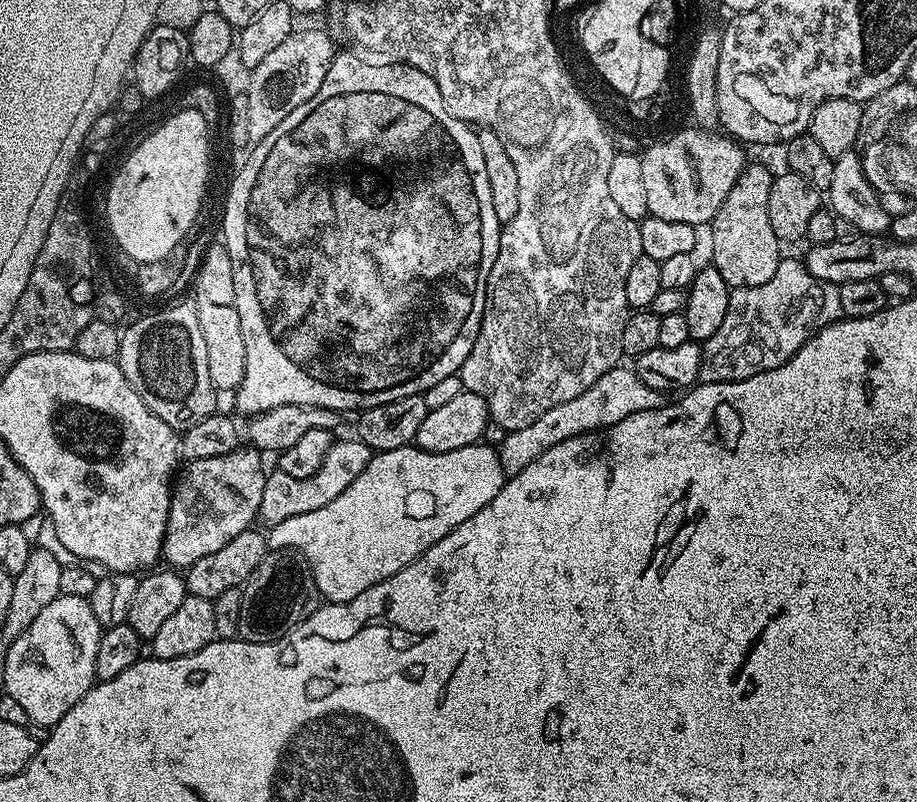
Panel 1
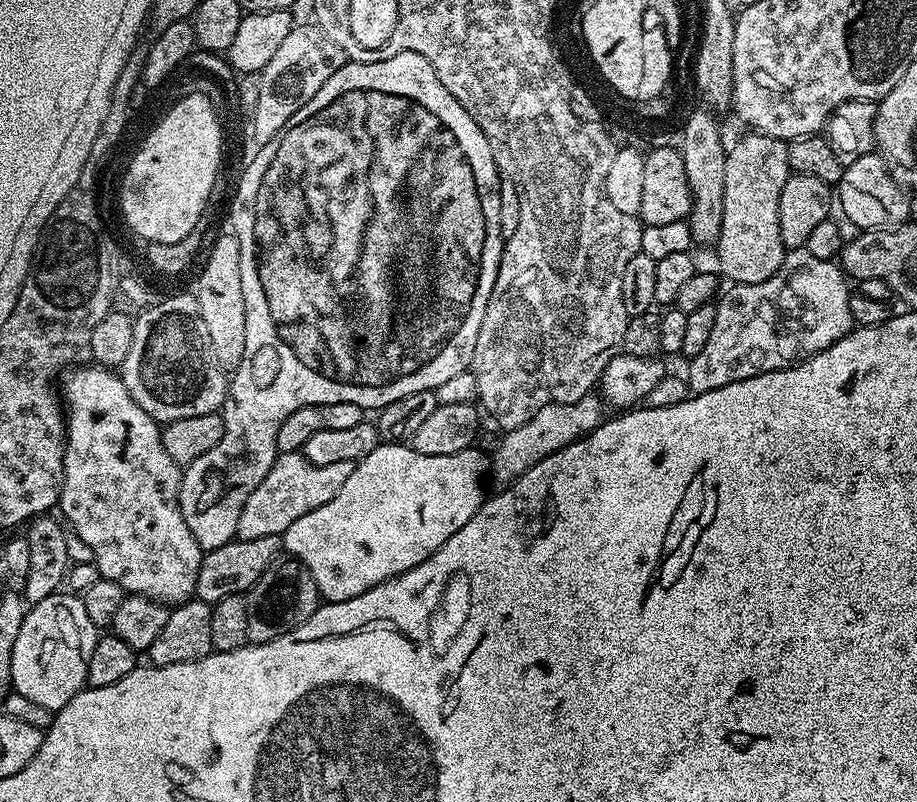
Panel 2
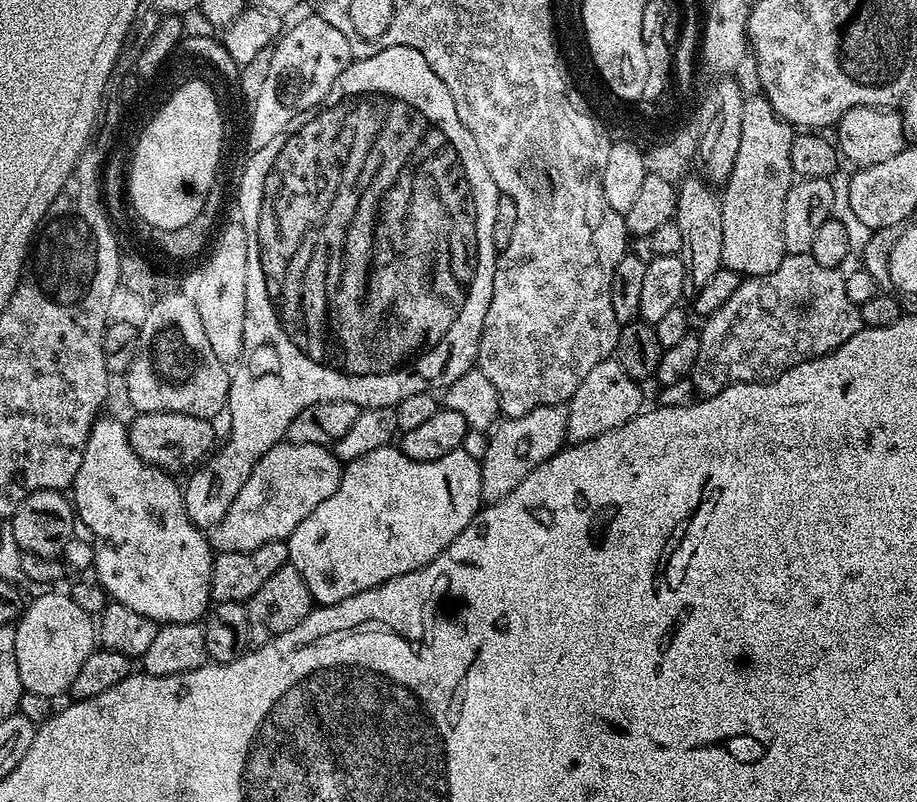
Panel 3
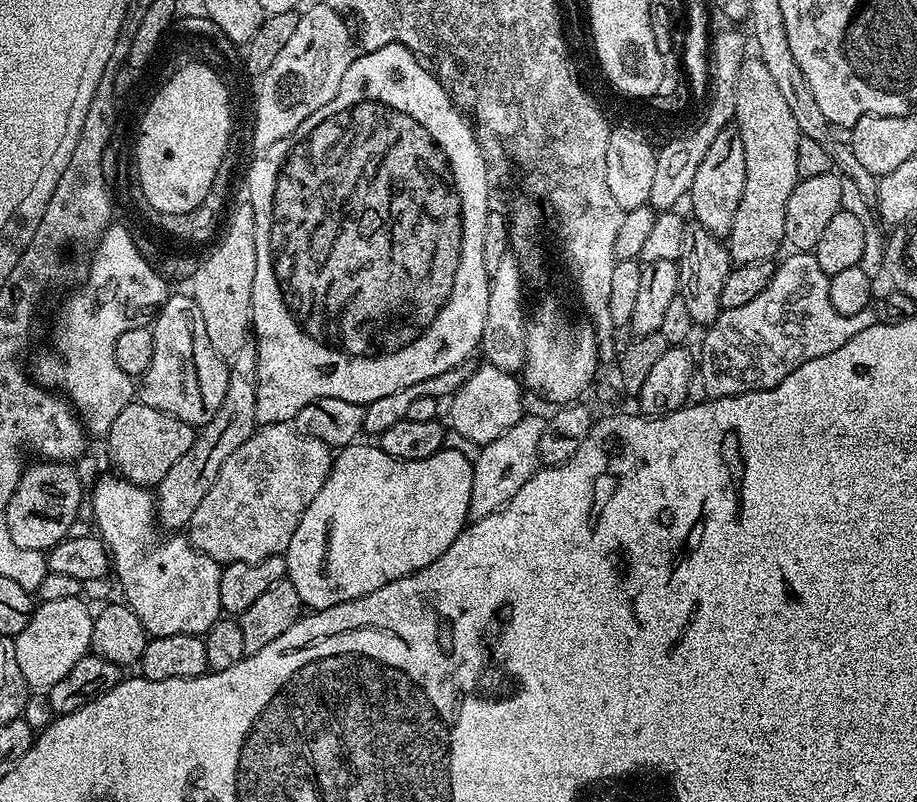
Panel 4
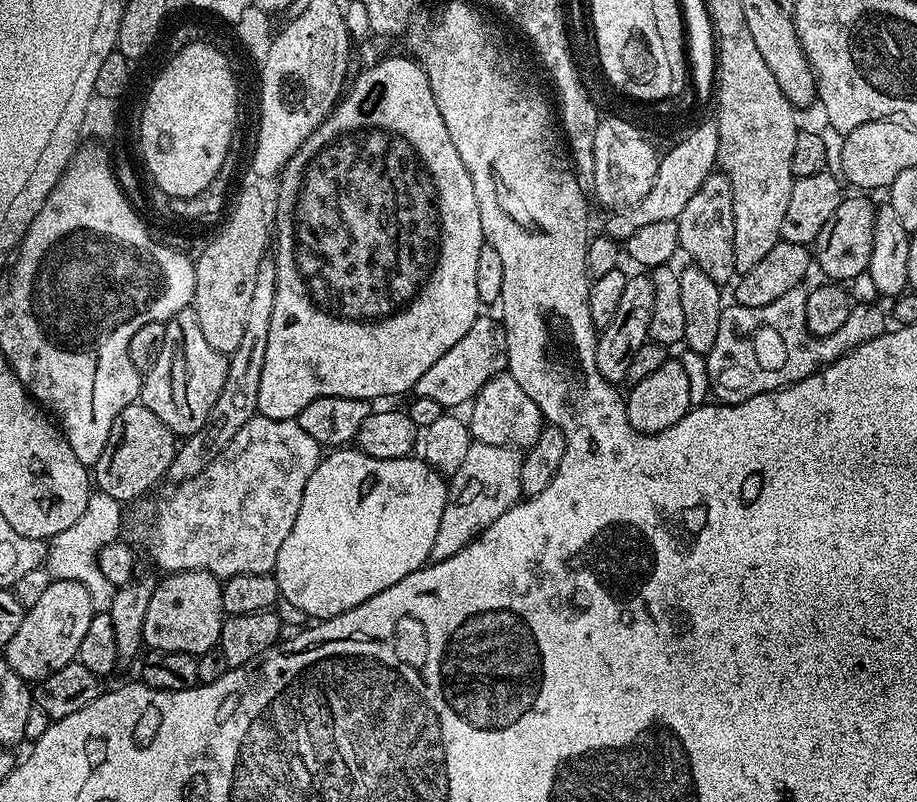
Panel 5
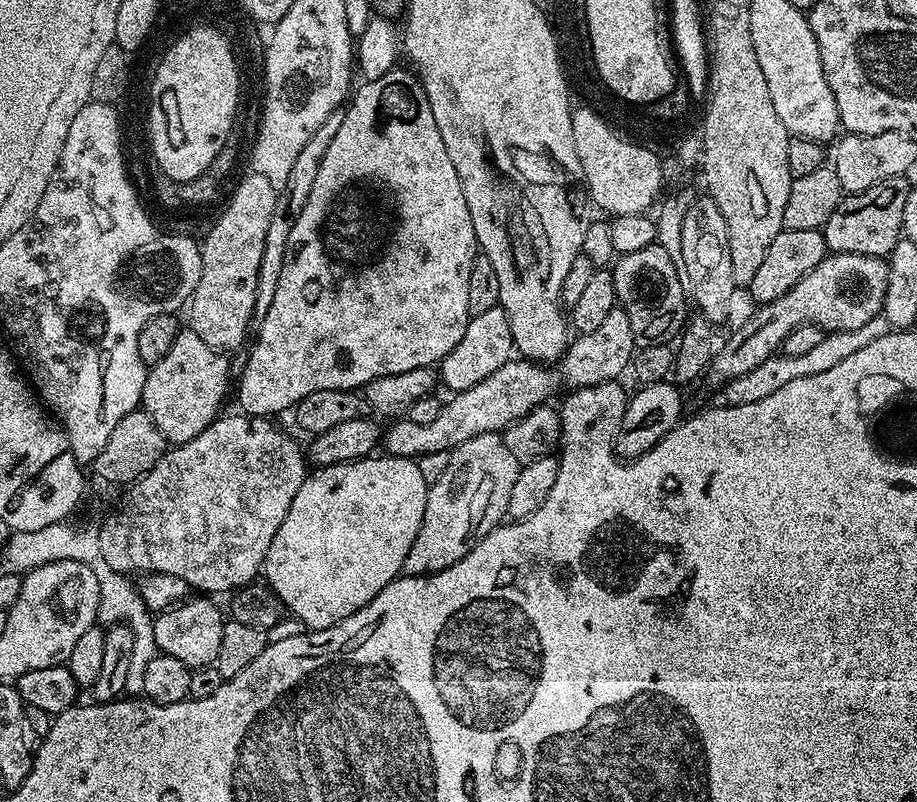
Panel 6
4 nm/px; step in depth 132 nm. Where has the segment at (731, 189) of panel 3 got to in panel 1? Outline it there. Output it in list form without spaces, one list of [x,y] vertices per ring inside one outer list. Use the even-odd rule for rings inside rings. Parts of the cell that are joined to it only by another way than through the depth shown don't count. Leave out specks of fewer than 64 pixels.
[[[749,163],[744,173],[734,182],[734,190],[726,194],[726,202],[713,218],[712,231],[712,260],[711,267],[726,278],[732,280],[729,289],[762,286],[774,277],[774,270],[778,270],[782,259],[782,242],[770,227],[770,186],[774,179],[774,172],[763,168],[760,164]]]

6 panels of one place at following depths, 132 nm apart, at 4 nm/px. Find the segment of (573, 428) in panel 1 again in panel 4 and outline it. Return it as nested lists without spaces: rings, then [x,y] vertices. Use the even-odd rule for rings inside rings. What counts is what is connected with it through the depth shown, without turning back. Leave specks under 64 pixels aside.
[[[526,414],[502,438],[494,438],[494,442],[483,445],[480,452],[474,456],[472,466],[472,489],[470,490],[469,517],[479,518],[494,514],[499,508],[504,507],[526,486],[526,482],[537,472],[540,464],[538,444],[542,442],[544,433],[545,417]]]

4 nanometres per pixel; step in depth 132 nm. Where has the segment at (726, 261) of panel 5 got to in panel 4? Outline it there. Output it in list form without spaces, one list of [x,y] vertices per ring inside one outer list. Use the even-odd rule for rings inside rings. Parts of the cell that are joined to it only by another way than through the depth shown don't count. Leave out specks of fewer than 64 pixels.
[[[739,127],[724,128],[710,142],[706,158],[698,165],[694,173],[694,182],[690,193],[695,223],[700,224],[710,234],[727,238],[734,226],[734,214],[738,214],[738,202],[742,202],[742,190],[746,186],[746,150],[742,150],[742,134]]]

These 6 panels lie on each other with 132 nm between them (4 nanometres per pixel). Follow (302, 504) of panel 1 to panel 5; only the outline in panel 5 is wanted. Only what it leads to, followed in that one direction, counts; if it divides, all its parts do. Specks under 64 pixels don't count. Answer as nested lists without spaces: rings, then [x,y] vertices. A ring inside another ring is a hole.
[[[259,414],[254,415],[235,434],[232,441],[209,462],[201,473],[189,480],[177,483],[172,489],[173,492],[161,502],[156,508],[156,517],[148,528],[148,548],[152,551],[152,558],[160,568],[165,568],[165,573],[174,572],[209,572],[210,575],[219,578],[221,581],[228,580],[231,576],[238,574],[262,574],[271,573],[278,562],[278,550],[282,550],[282,542],[286,542],[291,527],[294,526],[294,518],[298,518],[298,506],[302,506],[302,494],[306,494],[306,482],[310,482],[310,474],[320,465],[322,459],[322,445],[314,442],[302,426],[298,426],[295,420],[275,420],[266,418]]]

